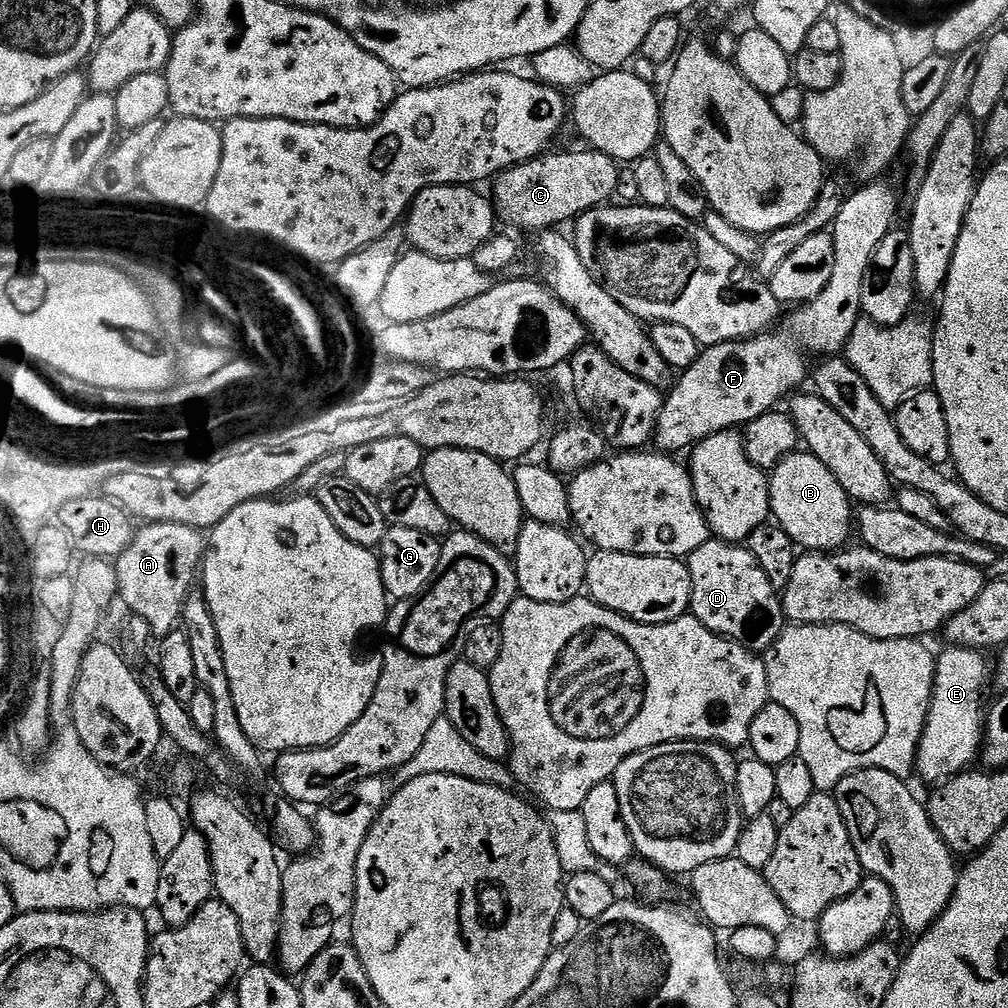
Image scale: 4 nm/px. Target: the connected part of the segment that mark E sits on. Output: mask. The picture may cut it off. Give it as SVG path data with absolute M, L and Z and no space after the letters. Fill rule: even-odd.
M945 647L944 653L936 656L936 677L932 687L932 701L928 707L928 721L924 723L924 733L920 735L920 745L916 751L915 775L921 776L931 786L939 786L971 769L982 752L986 727L986 704L984 691L990 688L990 660L983 651L974 648Z

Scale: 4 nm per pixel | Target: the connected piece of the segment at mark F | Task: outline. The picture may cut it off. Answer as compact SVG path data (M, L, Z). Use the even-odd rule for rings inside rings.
M884 182L865 183L863 185L865 188L858 189L856 193L853 191L845 199L842 210L838 210L838 218L830 229L836 247L834 274L830 274L830 282L826 282L826 290L822 290L818 298L789 311L792 313L789 316L787 313L779 326L758 336L750 336L746 340L737 340L731 344L713 344L705 347L697 360L679 373L680 381L673 386L672 393L669 391L665 395L664 405L656 419L654 444L659 451L665 454L680 454L676 452L682 451L683 448L691 449L714 434L747 426L754 418L773 411L779 405L776 403L784 395L787 397L795 393L799 389L796 387L803 380L805 383L809 379L810 364L804 361L804 356L832 358L845 351L851 331L862 319L860 311L862 278L866 278L866 270L874 258L874 250L878 250L882 238L886 238L886 234L893 231L895 224L892 223L896 220L896 207L900 204L895 190L888 184L880 183Z

